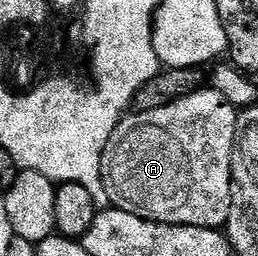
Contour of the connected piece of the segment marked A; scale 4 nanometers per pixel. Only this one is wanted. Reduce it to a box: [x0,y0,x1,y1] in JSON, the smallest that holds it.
[100,86,238,229]

